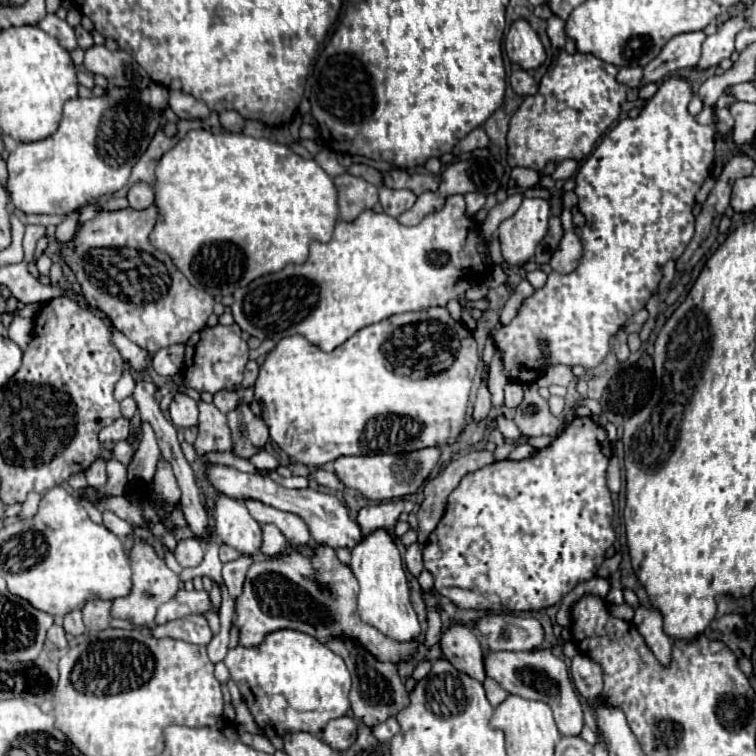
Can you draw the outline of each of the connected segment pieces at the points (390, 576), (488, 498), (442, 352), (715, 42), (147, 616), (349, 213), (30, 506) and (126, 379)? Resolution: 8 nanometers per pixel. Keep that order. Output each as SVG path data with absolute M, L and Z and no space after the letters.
M375 529L373 533L363 535L363 539L353 549L351 571L361 587L357 605L363 621L367 621L387 637L397 641L409 641L411 637L417 637L421 633L417 615L409 601L409 587L403 569L403 559L393 535L389 535L385 529Z
M575 417L571 423L565 425L563 433L549 447L537 449L533 453L533 457L527 457L527 459L521 459L521 461L505 459L505 461L491 463L491 465L487 465L487 467L483 467L483 469L479 469L475 473L467 473L461 479L461 483L457 485L457 489L449 495L445 515L443 515L441 523L437 525L437 529L431 533L427 545L423 549L425 569L433 573L433 577L435 577L434 587L438 593L451 599L461 609L516 613L532 612L551 607L551 605L557 605L579 583L593 579L597 575L597 569L605 561L603 555L605 555L607 547L611 547L615 543L615 531L611 527L613 501L611 501L611 493L609 493L607 483L605 483L605 473L607 473L607 467L609 467L609 459L611 459L611 443L607 439L605 429L599 427L591 417Z
M425 309L425 311L415 311L415 313L393 315L375 325L369 325L357 331L353 337L349 337L343 345L339 345L331 353L321 351L313 343L309 343L303 335L291 335L291 337L281 339L275 345L275 349L267 353L265 363L259 367L259 377L255 381L255 399L261 405L261 417L269 425L271 439L279 445L279 449L285 451L293 463L303 463L307 467L323 467L325 463L331 463L343 455L405 453L405 451L415 451L423 447L441 447L445 443L453 443L459 431L463 429L465 411L469 403L469 389L477 373L477 365L479 365L479 353L477 353L477 343L471 331L463 323L457 323L455 319L451 319L447 309Z
M731 17L731 19L727 19L721 25L719 33L705 39L703 55L701 55L699 63L697 63L697 67L699 69L709 69L713 65L719 65L721 59L729 57L731 51L735 49L735 37L743 29L751 29L751 25L747 23L747 17Z
M135 539L133 541L133 547L129 551L129 563L131 563L131 569L133 569L133 587L131 587L131 593L127 597L121 597L121 599L115 599L113 601L113 607L111 607L111 615L117 617L117 619L127 619L135 625L143 625L143 627L151 627L153 625L153 619L155 619L155 613L157 613L157 607L161 603L167 603L169 599L173 599L179 591L179 575L175 575L167 565L165 561L157 555L155 547L143 539Z
M343 173L343 175L337 175L333 181L339 191L341 221L345 223L355 221L365 209L373 209L373 205L379 201L377 187L359 177Z
M31 493L27 499L25 499L25 503L23 503L23 509L21 509L21 517L23 519L27 519L27 517L33 517L35 513L37 513L37 509L39 509L39 501L41 501L41 495L39 493Z
M125 363L123 375L121 375L121 379L117 381L117 385L115 385L115 397L117 397L119 401L123 401L125 397L129 397L129 395L133 393L133 389L135 389L135 379L133 379L133 375L131 375L131 371L129 371L129 365Z

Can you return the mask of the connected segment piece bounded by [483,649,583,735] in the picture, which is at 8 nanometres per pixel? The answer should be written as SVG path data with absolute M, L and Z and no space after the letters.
M549 649L541 651L527 651L527 653L513 653L513 651L497 651L483 655L485 673L487 677L495 679L507 693L525 697L525 699L539 699L547 701L553 707L555 723L561 735L579 735L583 727L583 711L579 697L573 689L573 683L567 673L567 665L561 657L555 657Z

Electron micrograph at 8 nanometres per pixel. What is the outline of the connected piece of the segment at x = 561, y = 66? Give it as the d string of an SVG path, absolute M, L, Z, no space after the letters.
M565 51L559 53L559 57L549 65L549 71L543 75L539 83L539 91L531 97L525 97L517 113L511 117L509 123L509 133L507 133L507 163L511 167L529 167L535 171L541 171L549 161L561 163L563 159L575 159L583 161L589 157L593 145L597 139L619 119L621 115L621 105L625 103L627 87L617 83L617 67L609 65L595 55L567 55Z

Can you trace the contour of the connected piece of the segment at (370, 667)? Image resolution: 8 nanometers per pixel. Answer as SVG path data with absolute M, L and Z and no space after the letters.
M335 641L335 645L327 645L327 647L333 653L337 653L345 661L347 669L351 671L351 677L353 677L353 687L349 693L351 709L353 709L353 715L361 719L365 725L375 727L387 721L389 717L395 717L399 711L403 711L409 705L409 693L405 691L405 685L399 679L397 665L383 665L375 661L375 657L367 657L363 649L355 649L355 645L339 645L339 641Z

